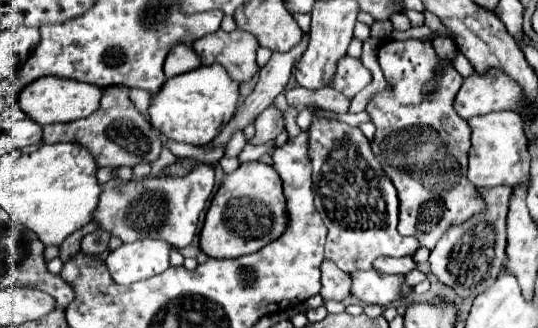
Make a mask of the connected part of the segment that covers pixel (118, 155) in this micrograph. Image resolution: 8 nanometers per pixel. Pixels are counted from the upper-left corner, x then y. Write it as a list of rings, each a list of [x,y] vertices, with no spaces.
[[[127,87],[107,89],[101,97],[101,107],[87,119],[77,119],[75,123],[61,123],[43,127],[43,143],[71,141],[89,147],[95,155],[99,167],[135,167],[139,163],[153,163],[161,153],[161,137],[157,131],[147,129],[143,115],[131,105]]]

